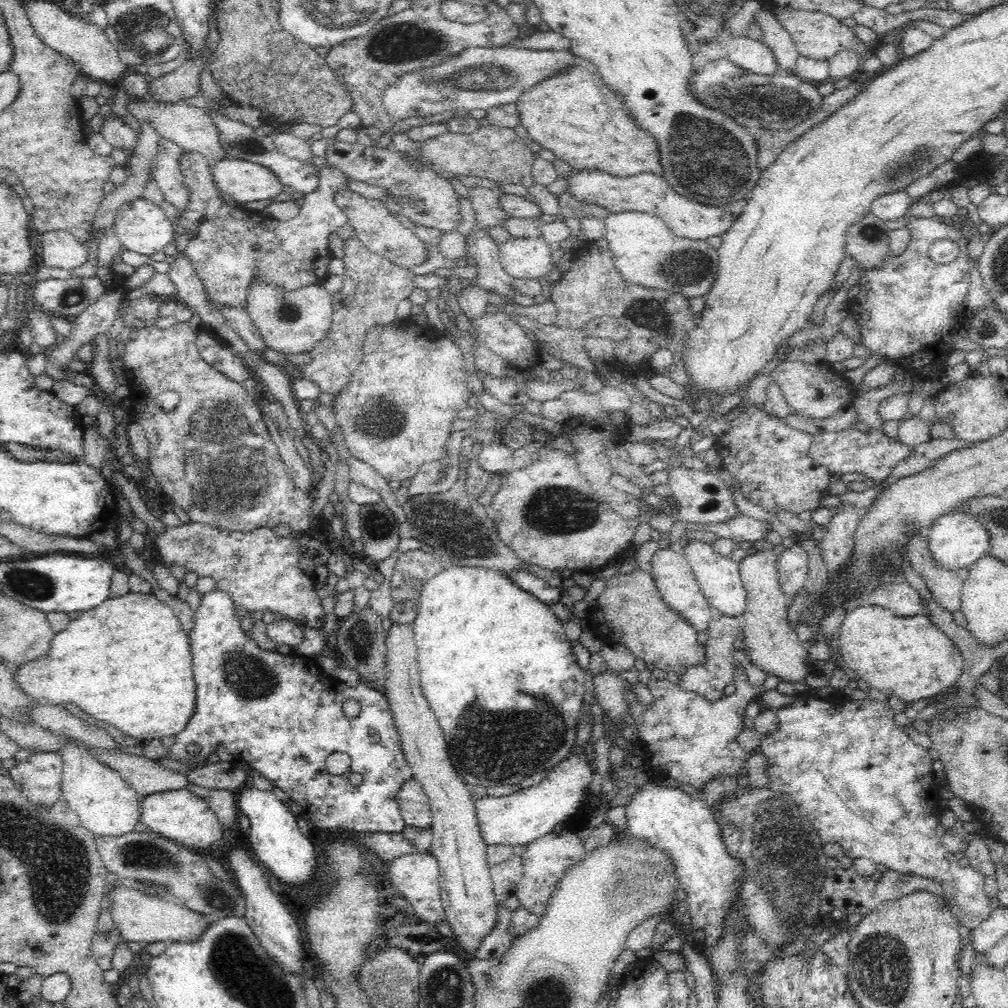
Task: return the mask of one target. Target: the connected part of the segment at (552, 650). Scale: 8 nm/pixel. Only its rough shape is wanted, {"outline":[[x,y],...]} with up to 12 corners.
{"outline":[[444,567],[419,681],[469,786],[565,760],[584,671],[549,605]]}

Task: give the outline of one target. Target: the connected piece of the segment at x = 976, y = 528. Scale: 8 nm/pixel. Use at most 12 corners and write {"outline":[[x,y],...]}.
{"outline":[[968,511],[943,514],[925,533],[932,559],[969,570],[990,531]]}

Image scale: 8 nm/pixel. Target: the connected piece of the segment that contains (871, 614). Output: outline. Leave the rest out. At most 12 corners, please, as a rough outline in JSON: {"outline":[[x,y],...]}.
{"outline":[[904,580],[845,613],[839,654],[904,702],[954,685],[955,642]]}

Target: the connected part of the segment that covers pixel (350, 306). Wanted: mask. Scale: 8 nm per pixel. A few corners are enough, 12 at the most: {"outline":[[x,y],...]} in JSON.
{"outline":[[343,240],[328,334],[296,366],[336,396],[368,332],[397,321],[414,290],[403,264]]}

